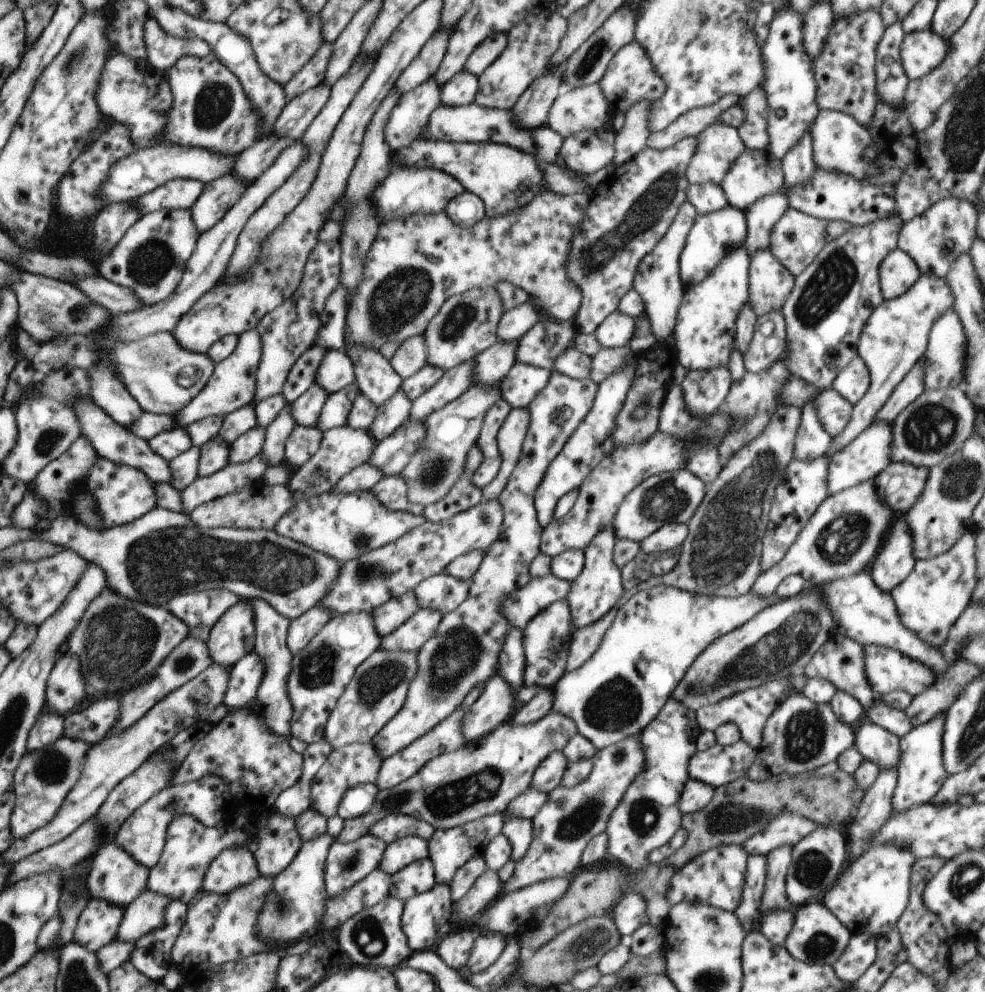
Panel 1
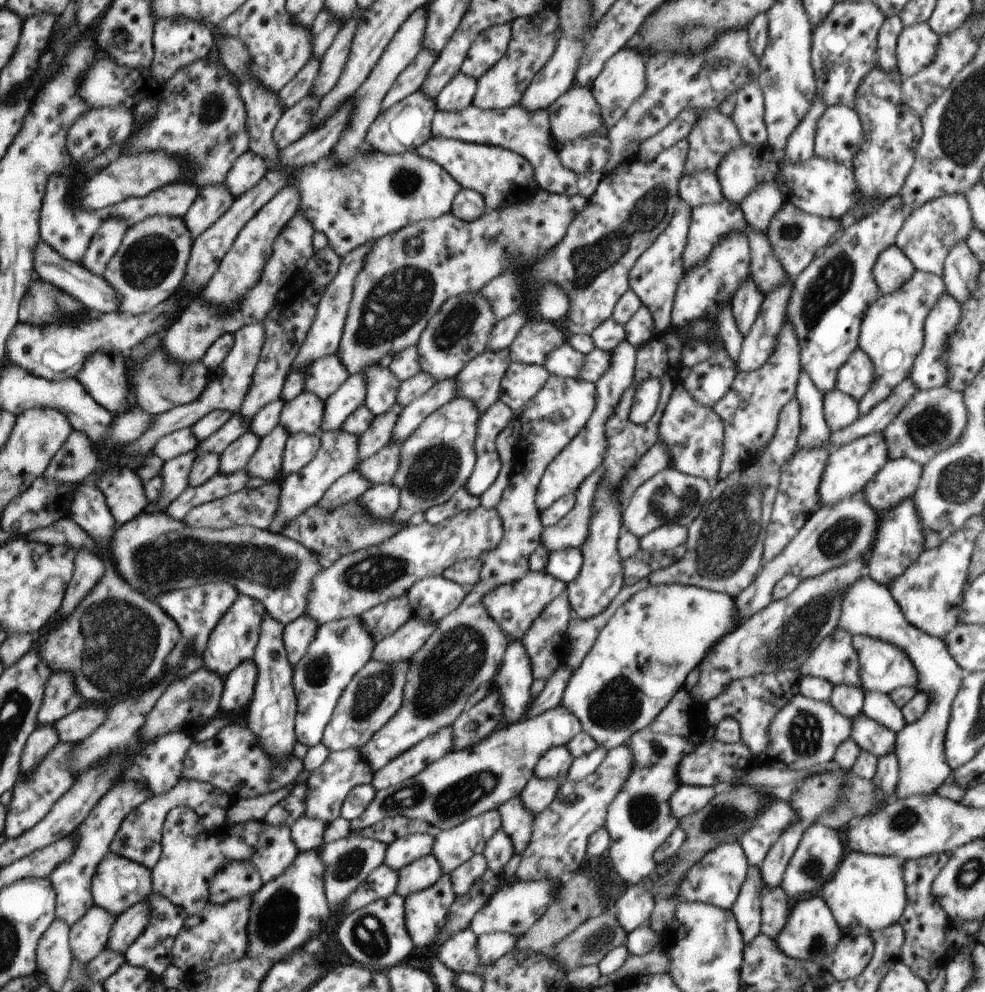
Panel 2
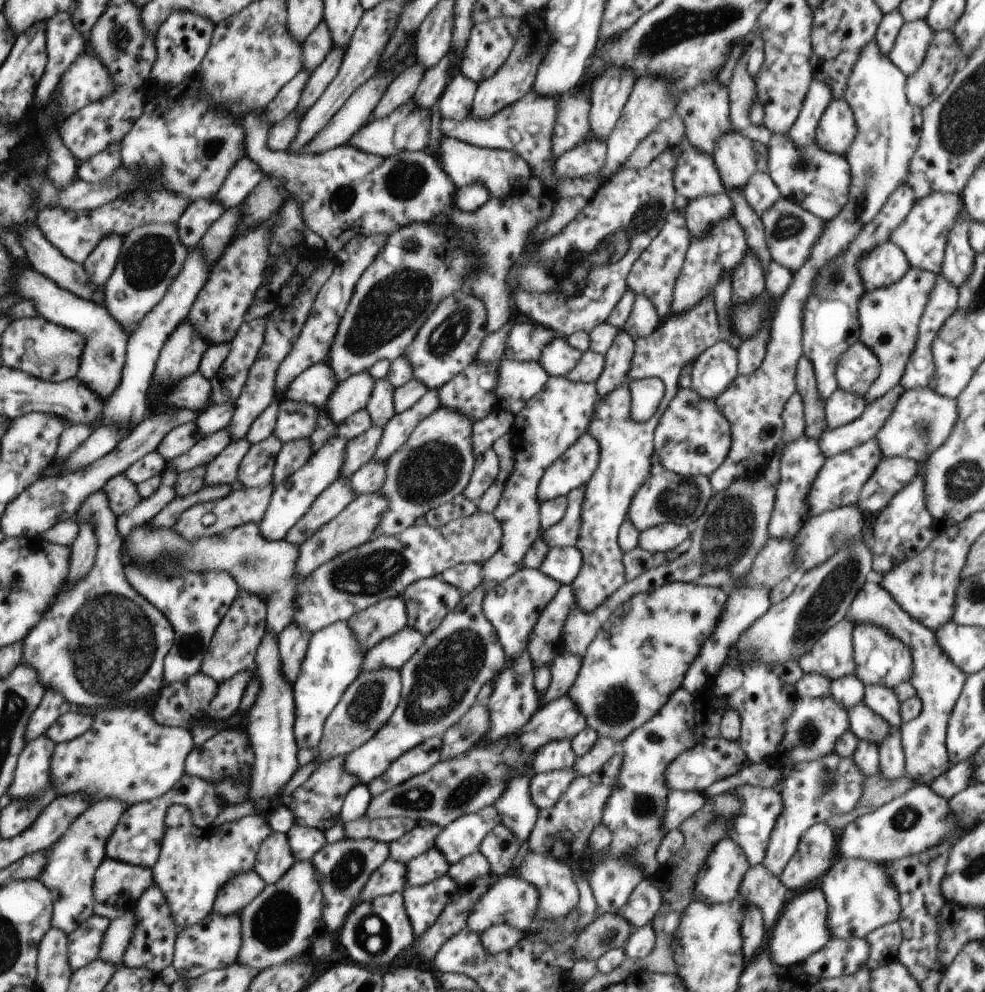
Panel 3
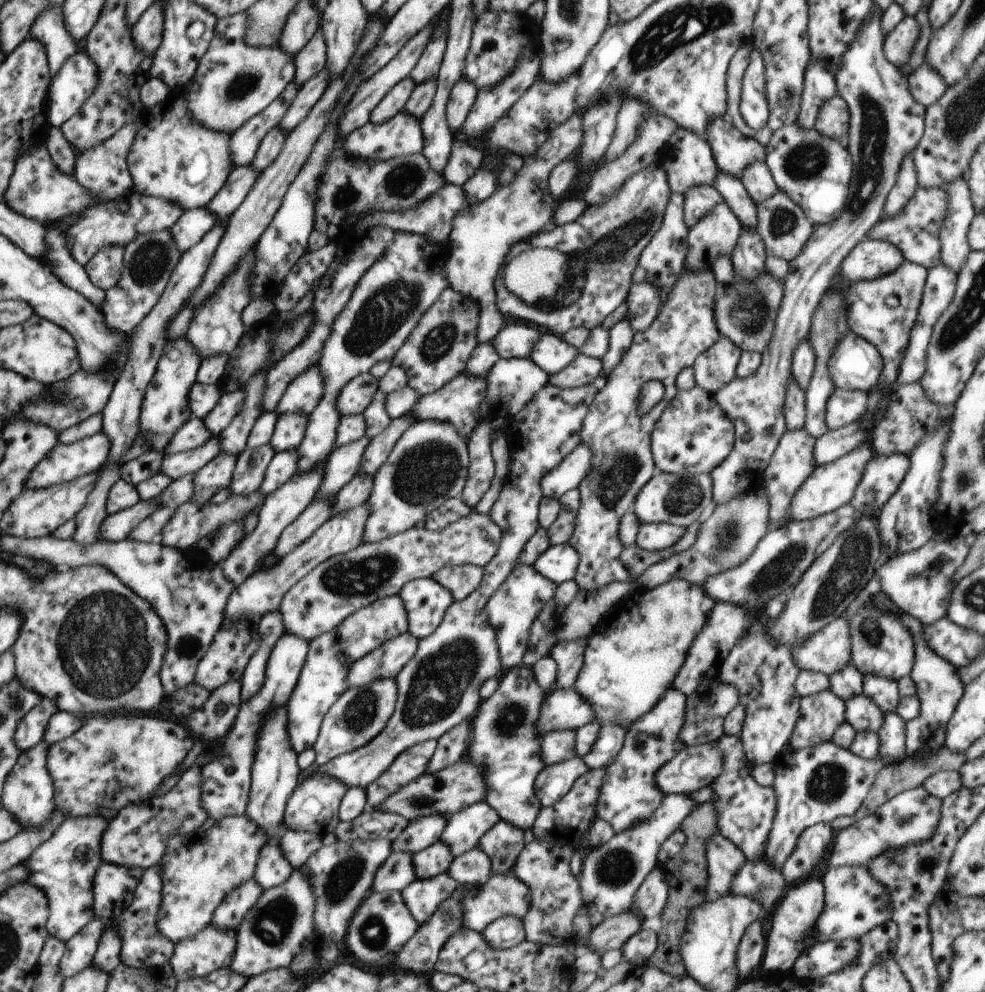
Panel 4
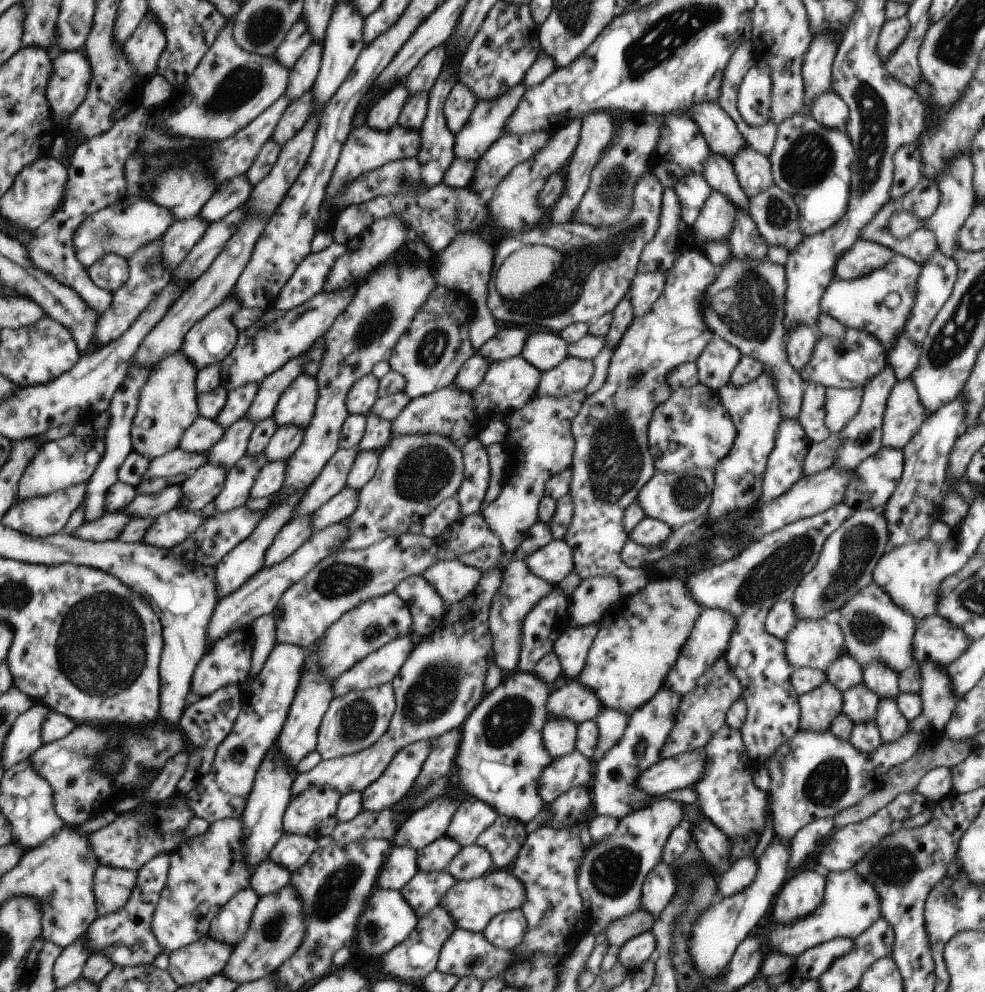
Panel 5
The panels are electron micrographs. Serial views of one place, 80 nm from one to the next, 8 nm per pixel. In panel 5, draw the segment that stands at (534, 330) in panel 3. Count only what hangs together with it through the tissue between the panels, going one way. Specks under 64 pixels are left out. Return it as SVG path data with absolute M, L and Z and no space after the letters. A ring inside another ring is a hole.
M501 326L496 335L490 338L477 353L484 356L488 362L513 358L520 355L528 336L530 336L528 329Z

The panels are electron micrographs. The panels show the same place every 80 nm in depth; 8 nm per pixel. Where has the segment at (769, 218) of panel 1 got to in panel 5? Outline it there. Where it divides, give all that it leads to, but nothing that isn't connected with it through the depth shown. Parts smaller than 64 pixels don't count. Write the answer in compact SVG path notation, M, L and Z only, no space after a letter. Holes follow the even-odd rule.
M748 144L732 158L734 174L746 196L754 197L773 184L769 158Z

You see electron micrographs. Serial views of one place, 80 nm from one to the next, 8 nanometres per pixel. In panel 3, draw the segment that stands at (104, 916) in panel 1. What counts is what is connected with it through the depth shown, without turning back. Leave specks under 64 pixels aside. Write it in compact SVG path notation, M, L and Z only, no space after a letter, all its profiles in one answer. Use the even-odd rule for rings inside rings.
M93 913L68 936L68 960L72 972L99 958L101 944L110 926L109 918Z

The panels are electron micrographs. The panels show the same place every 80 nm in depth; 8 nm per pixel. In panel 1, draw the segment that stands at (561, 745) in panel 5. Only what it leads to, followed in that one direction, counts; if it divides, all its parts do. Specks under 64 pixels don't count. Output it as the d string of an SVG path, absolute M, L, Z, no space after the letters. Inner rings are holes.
M562 751L551 752L534 771L531 787L543 793L552 792L566 772L569 760Z

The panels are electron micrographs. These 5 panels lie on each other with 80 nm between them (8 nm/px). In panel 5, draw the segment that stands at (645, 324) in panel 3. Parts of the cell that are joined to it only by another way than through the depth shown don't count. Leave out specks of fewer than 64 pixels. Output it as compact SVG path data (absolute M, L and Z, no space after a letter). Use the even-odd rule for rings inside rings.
M638 272L629 287L633 316L644 316L664 290L665 275L662 272Z

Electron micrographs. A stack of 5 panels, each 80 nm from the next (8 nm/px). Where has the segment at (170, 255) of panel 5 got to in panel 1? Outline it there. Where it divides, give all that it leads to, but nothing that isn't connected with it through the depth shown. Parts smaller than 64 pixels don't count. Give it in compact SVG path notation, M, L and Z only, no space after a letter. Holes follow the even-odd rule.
M236 173L206 183L203 193L190 208L200 234L222 220L250 185L250 181L241 179Z

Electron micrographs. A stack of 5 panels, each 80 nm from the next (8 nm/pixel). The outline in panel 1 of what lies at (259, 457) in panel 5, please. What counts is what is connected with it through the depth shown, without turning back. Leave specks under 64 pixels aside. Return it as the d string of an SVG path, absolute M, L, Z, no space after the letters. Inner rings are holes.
M286 403L280 414L267 426L262 454L269 466L285 462L285 442L297 425L291 413L291 404Z

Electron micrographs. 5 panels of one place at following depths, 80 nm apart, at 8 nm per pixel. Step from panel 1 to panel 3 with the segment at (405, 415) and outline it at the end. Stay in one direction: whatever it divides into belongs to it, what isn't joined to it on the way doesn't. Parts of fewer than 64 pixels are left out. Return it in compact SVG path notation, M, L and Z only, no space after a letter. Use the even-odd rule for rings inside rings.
M372 425L364 434L347 442L345 459L339 478L350 478L363 464L373 458L383 435L383 428Z

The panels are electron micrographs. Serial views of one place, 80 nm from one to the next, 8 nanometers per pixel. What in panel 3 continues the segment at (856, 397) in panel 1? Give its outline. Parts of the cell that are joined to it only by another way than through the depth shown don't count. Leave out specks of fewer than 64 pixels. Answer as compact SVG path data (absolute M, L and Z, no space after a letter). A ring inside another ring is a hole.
M859 340L840 357L835 372L838 386L864 396L879 375L877 356Z

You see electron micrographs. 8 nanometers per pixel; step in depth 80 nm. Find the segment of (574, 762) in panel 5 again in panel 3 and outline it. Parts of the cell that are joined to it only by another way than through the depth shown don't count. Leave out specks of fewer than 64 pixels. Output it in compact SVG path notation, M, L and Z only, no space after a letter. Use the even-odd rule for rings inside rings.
M573 768L567 771L552 771L534 774L530 781L530 798L539 810L550 808L564 794L577 774Z

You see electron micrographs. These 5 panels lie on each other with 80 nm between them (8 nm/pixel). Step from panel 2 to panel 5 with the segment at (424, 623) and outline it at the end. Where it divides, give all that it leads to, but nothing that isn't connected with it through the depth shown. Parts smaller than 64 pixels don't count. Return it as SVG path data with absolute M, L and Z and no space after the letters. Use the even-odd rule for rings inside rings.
M406 636L396 638L376 652L372 652L332 682L334 698L345 696L354 690L360 691L392 683L414 648L412 636Z

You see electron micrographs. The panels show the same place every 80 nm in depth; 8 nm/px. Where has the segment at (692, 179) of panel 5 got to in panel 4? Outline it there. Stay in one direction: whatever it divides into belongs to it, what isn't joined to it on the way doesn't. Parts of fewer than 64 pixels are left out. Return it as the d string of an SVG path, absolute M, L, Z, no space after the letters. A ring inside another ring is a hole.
M708 185L688 189L684 194L683 219L688 228L692 228L700 219L707 216L717 204L724 202L721 194Z

